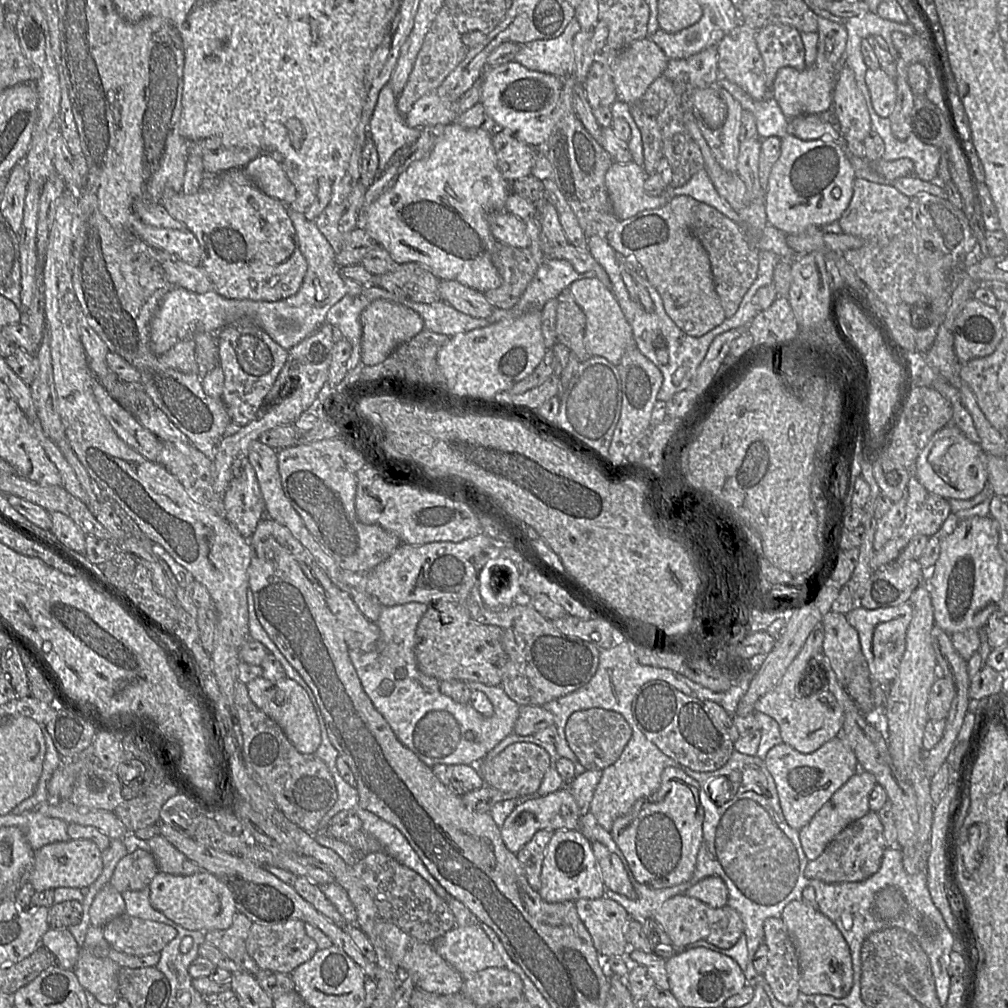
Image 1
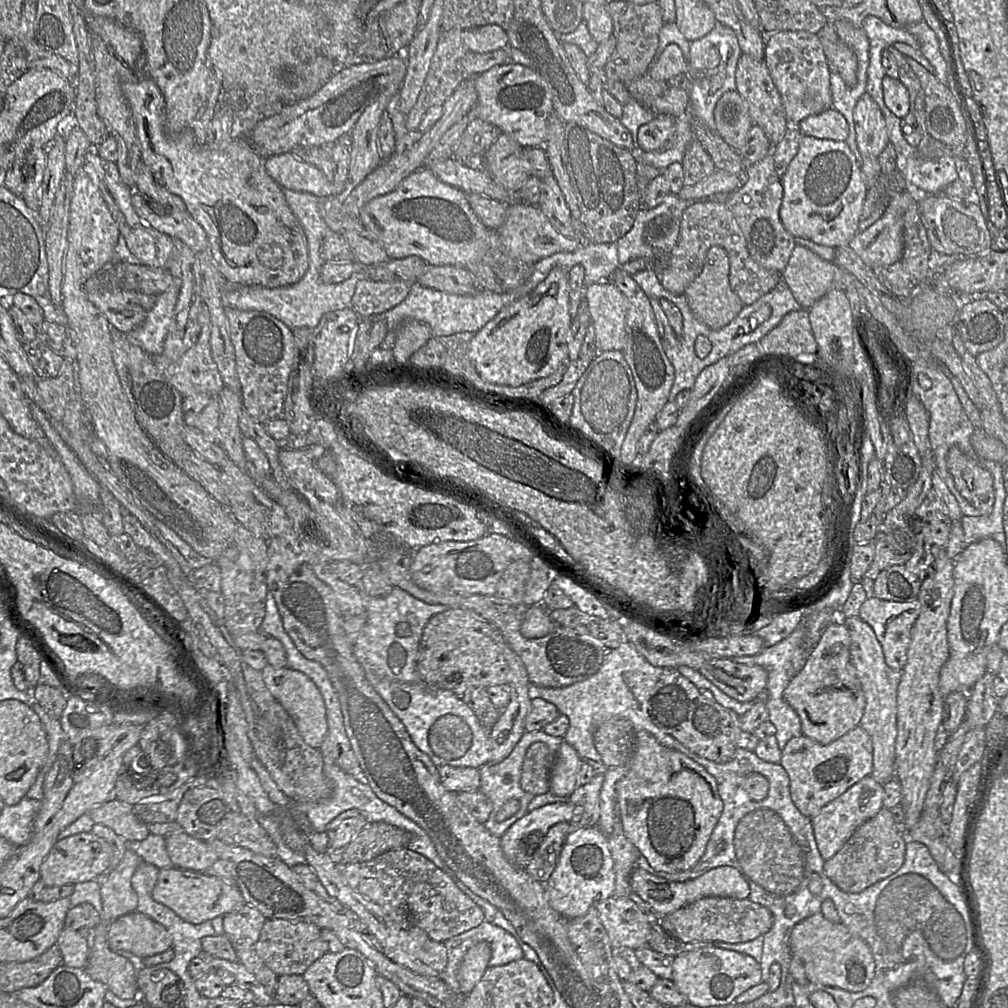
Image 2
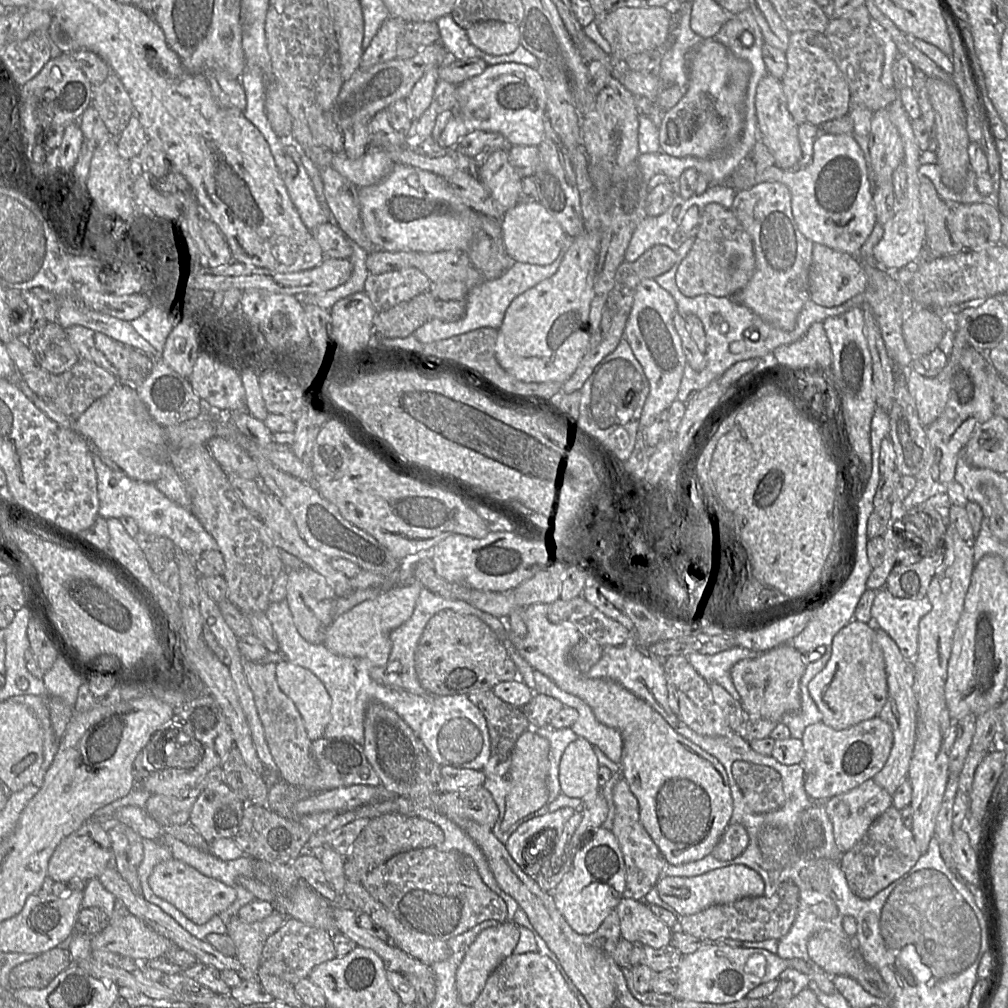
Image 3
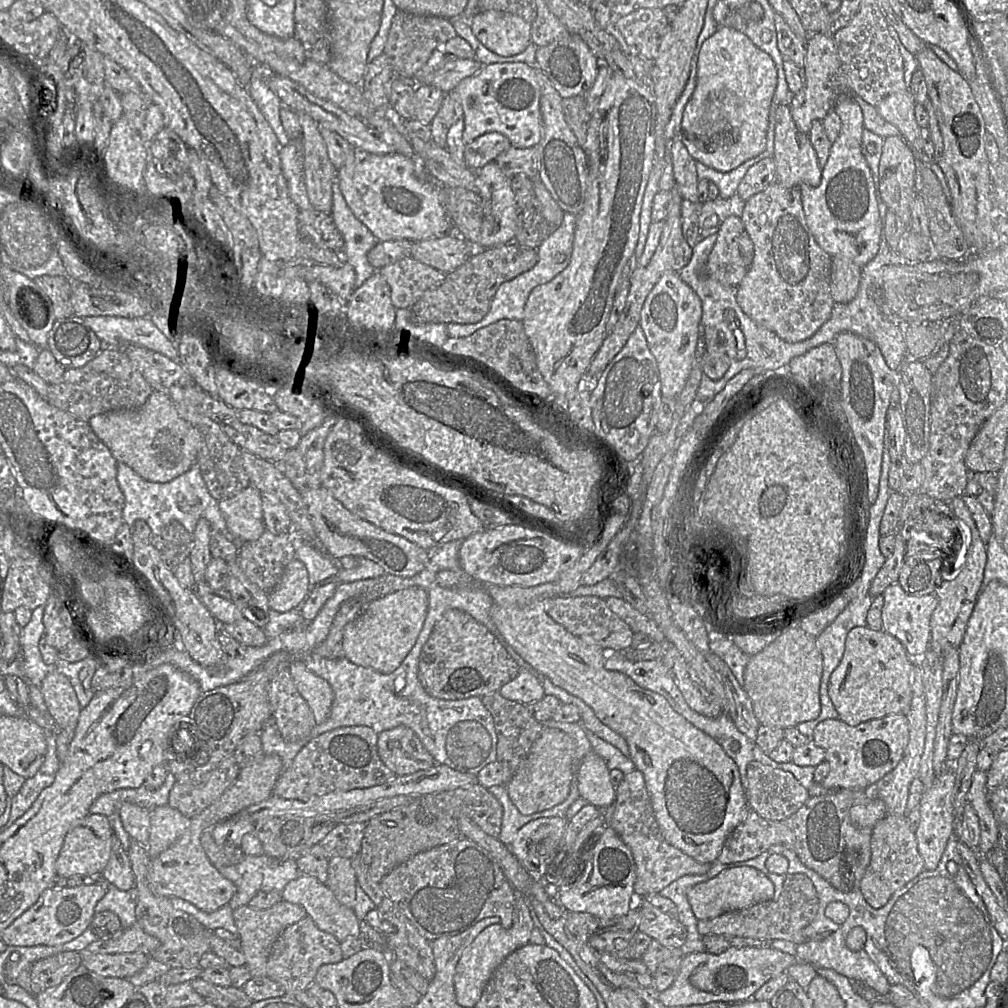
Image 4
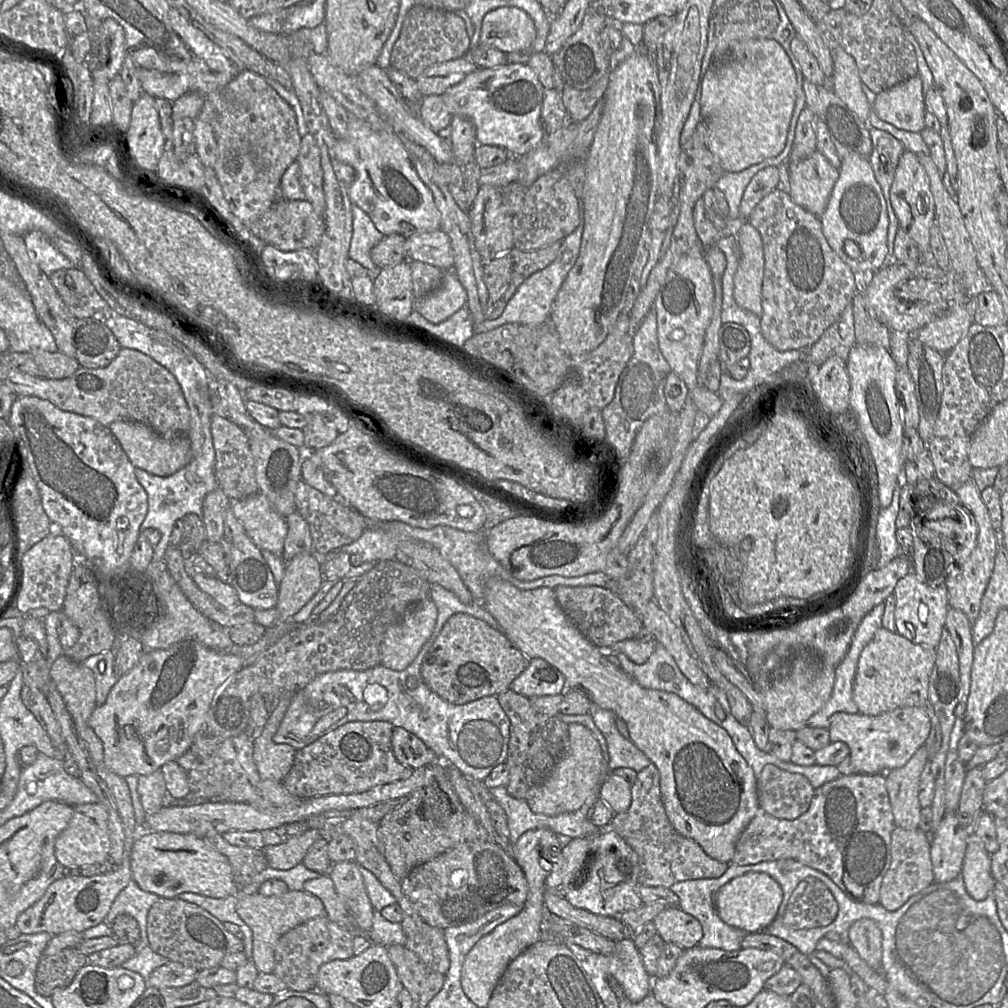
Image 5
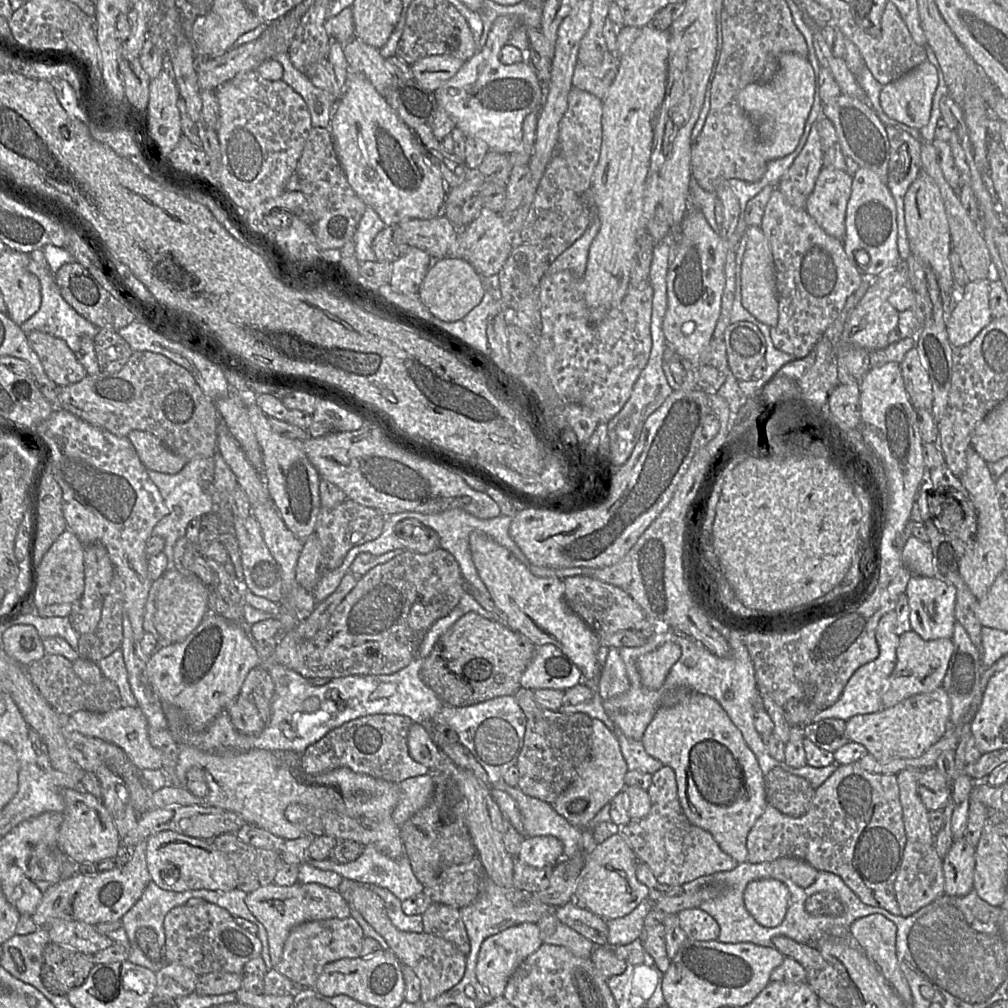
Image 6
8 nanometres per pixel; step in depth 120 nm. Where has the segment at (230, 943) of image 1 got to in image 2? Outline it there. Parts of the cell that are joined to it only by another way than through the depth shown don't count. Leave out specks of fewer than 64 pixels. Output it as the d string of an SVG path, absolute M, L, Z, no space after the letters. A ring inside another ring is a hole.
M244 905L239 911L223 916L223 932L229 938L238 961L256 977L269 995L273 995L278 976L253 951L266 920L257 909Z

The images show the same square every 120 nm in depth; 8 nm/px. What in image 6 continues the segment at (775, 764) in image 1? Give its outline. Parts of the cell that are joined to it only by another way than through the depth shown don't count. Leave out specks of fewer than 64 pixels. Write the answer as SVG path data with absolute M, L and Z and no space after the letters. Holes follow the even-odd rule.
M939 687L931 692L912 696L882 711L855 715L846 720L845 733L851 742L863 745L877 760L917 758L940 740L950 728L950 699Z

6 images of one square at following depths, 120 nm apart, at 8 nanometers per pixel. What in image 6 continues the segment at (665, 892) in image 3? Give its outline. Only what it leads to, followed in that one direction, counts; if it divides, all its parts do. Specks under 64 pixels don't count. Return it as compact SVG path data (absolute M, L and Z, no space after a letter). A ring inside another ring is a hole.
M776 879L750 882L743 894L744 905L762 926L773 928L784 920L790 901L788 888Z

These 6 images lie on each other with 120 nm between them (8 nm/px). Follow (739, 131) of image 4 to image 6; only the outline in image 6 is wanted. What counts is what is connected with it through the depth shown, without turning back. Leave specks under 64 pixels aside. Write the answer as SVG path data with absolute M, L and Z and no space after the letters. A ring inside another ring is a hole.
M785 52L779 56L777 71L770 81L749 84L738 93L739 105L771 127L768 141L758 148L768 162L782 158L796 149L814 104L817 82L818 77L807 59L793 52Z

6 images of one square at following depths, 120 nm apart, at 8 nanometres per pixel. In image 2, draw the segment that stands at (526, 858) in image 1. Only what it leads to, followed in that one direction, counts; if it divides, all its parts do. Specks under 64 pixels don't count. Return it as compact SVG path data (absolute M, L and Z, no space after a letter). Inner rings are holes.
M568 822L555 824L545 834L539 834L526 850L532 857L525 871L535 881L546 884L550 878L556 868L569 828Z

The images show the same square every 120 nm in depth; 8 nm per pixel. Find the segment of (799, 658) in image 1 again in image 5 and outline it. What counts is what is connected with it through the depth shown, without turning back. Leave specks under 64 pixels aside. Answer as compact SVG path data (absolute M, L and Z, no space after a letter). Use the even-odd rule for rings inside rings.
M880 628L860 653L853 684L853 700L858 712L876 716L899 707L921 707L926 710L931 728L924 746L929 759L941 747L939 719L928 700L929 678L935 665L936 649L914 644L897 632Z

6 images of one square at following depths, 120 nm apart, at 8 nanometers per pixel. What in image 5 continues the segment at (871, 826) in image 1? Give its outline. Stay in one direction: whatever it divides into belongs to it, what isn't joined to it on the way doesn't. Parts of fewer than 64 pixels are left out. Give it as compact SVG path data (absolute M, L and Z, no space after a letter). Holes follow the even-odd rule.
M896 826L891 833L892 860L880 887L879 904L889 911L899 909L912 896L935 882L930 857L931 842L929 834L906 830Z

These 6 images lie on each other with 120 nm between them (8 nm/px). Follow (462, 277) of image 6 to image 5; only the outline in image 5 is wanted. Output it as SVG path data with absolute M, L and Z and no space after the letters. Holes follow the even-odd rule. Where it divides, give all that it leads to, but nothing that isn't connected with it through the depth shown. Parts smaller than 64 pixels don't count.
M447 270L440 286L415 299L414 309L433 324L439 324L466 305L467 293L455 272Z

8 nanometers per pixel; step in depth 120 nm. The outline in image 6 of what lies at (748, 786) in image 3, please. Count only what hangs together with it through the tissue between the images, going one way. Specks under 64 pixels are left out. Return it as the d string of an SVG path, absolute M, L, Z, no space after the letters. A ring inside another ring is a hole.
M780 767L765 775L764 784L767 804L791 817L799 817L808 810L815 791L808 780Z

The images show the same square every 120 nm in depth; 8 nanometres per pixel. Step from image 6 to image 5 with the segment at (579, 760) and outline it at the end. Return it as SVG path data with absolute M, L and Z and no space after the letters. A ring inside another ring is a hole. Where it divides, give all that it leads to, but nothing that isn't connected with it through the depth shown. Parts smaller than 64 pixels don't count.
M507 689L497 695L497 699L509 718L510 738L508 755L505 763L509 768L509 783L506 786L510 795L518 799L524 799L527 791L540 784L554 768L558 760L563 756L568 747L568 726L557 715L549 716L539 712L532 703L532 699Z

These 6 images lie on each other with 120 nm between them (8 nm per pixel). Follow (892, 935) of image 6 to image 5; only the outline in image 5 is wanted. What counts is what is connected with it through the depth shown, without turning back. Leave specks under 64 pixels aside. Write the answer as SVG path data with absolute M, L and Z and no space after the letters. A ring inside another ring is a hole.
M862 918L855 921L848 930L847 938L869 967L882 971L882 933L874 920Z

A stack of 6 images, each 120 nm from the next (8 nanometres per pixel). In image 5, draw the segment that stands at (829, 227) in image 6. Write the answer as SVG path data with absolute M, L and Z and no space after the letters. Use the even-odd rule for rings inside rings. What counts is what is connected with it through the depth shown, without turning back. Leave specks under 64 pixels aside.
M819 150L804 160L787 162L787 166L787 192L795 203L820 218L839 178L839 170Z

